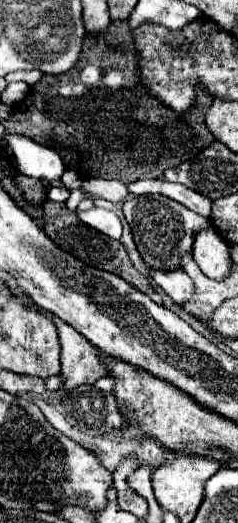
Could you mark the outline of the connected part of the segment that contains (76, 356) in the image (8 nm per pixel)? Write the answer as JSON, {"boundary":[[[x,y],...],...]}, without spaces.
{"boundary":[[[42,311],[44,315],[50,315],[60,337],[62,345],[62,389],[76,389],[78,385],[96,383],[100,377],[106,377],[106,369],[100,363],[100,353],[90,341],[84,341],[76,329],[72,329],[68,323],[60,321],[48,311]]]}

